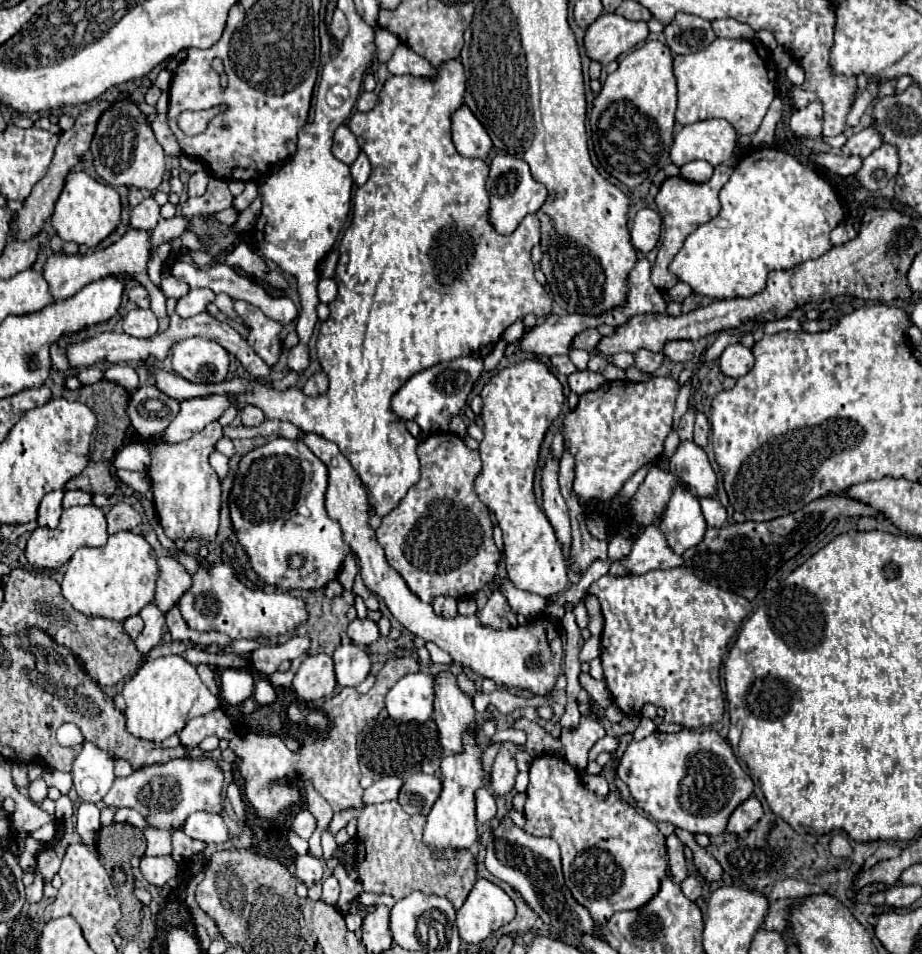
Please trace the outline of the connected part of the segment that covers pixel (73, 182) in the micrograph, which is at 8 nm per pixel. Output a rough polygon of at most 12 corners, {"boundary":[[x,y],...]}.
{"boundary":[[71,171],[51,225],[95,247],[121,219],[119,193]]}

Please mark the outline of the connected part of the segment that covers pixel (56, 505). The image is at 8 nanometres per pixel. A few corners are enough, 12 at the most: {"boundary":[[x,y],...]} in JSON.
{"boundary":[[63,489],[39,505],[39,525],[55,529],[63,513]]}

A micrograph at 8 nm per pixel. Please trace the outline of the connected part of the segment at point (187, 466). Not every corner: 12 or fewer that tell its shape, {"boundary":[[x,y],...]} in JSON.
{"boundary":[[219,421],[157,443],[149,477],[169,539],[213,541]]}

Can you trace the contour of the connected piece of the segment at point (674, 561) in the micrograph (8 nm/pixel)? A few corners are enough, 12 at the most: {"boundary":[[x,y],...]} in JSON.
{"boundary":[[657,525],[619,563],[635,575],[683,565]]}

